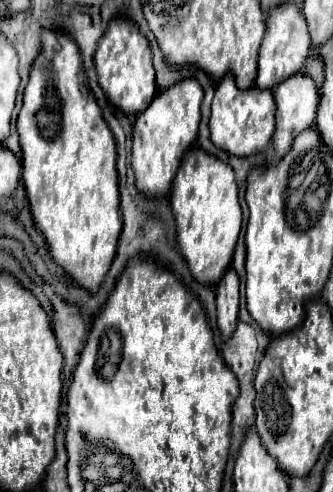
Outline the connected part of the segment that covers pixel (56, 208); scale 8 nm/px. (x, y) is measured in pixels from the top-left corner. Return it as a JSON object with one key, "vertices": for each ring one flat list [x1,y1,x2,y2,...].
{"vertices":[[42,34,42,50,32,66,30,82,24,92,24,104,18,116,18,132,26,196,30,200,32,218,42,232,50,254,78,286,88,292,98,292,116,256,116,246,122,232,116,140,106,120,102,118,92,90,88,88,78,46,68,34]]}

